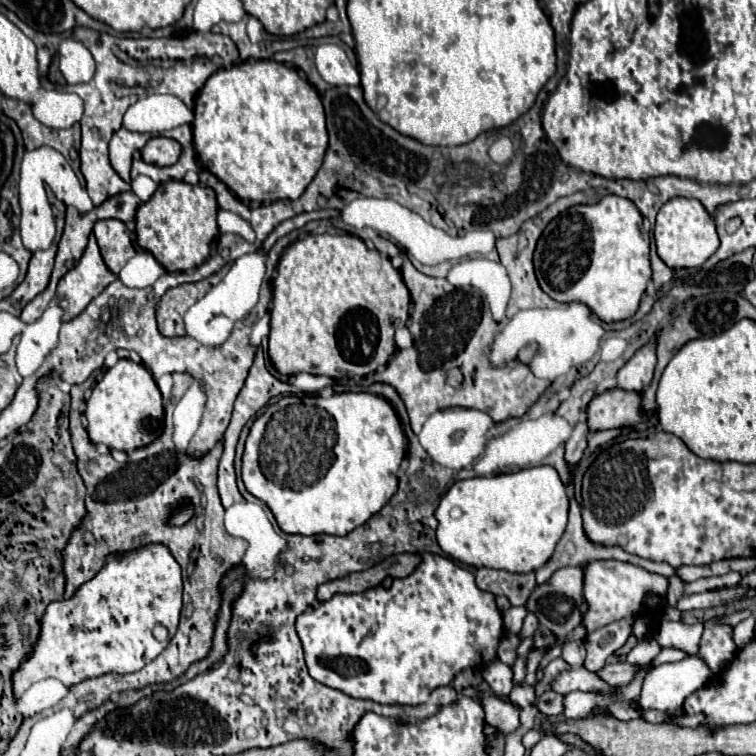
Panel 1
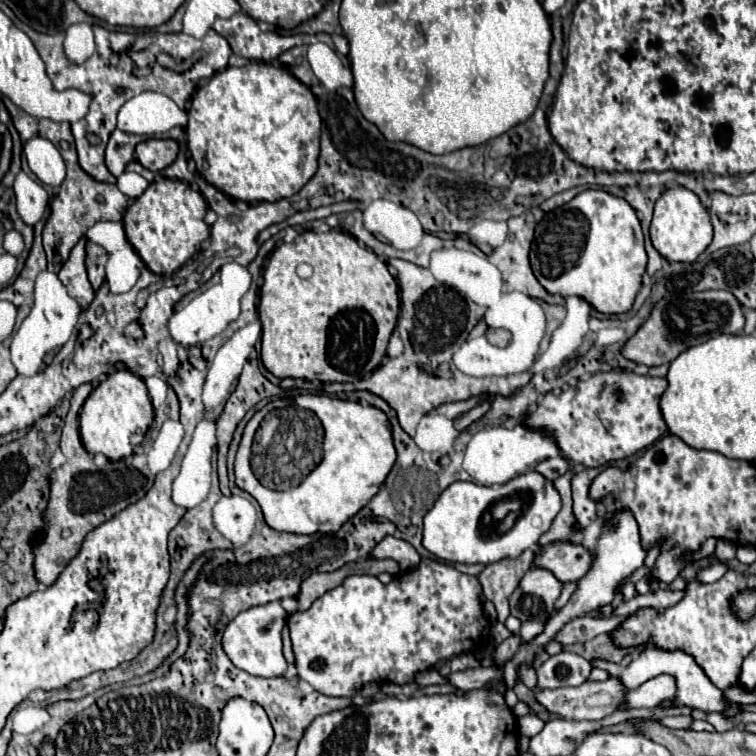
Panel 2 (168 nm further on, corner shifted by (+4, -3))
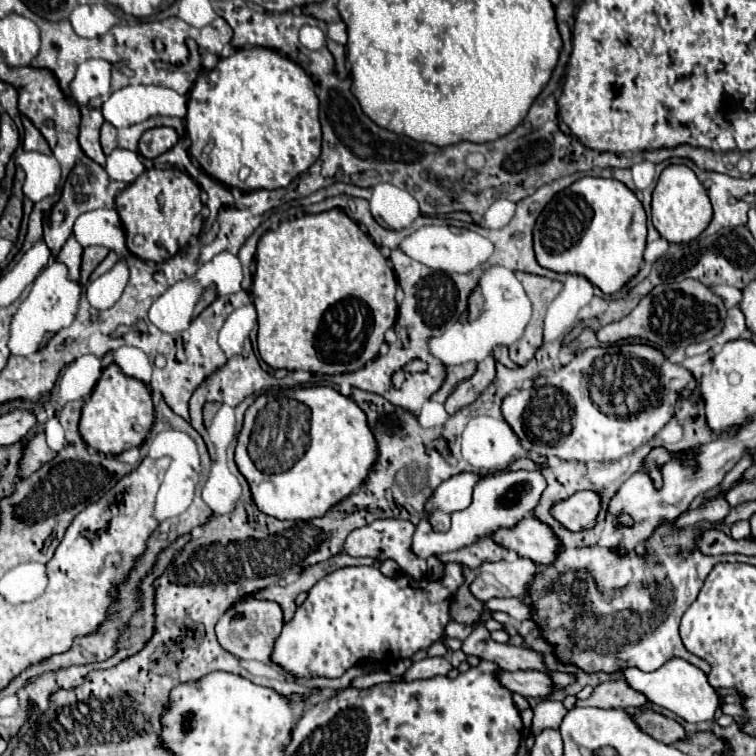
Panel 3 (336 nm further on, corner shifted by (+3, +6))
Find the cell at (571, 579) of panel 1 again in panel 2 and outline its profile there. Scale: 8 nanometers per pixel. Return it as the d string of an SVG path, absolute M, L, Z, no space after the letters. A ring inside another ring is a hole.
M530 568L510 594L510 614L520 622L548 620L554 612L554 602L562 592L562 584L548 570Z

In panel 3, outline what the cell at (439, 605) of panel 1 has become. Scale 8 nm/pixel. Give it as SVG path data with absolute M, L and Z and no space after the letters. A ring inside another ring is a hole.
M445 563L443 577L431 579L423 577L415 581L409 575L385 577L377 567L345 567L325 575L313 589L309 591L307 601L297 607L295 617L283 625L279 639L275 641L273 661L279 663L285 671L297 677L339 677L349 667L357 663L367 663L369 659L381 665L389 665L397 659L409 659L417 651L427 651L433 643L441 641L445 635L445 627L453 621L449 613L451 597L457 595L463 585L463 565L461 563Z

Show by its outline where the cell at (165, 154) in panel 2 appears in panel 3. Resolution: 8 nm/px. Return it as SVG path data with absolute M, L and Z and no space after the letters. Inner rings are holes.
M171 127L149 129L139 139L139 153L147 159L155 159L169 151L177 143L177 133Z

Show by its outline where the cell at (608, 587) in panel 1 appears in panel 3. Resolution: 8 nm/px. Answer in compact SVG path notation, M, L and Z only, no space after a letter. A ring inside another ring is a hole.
M525 517L513 529L499 529L493 539L539 565L553 565L561 547L561 541L553 529L537 517Z

